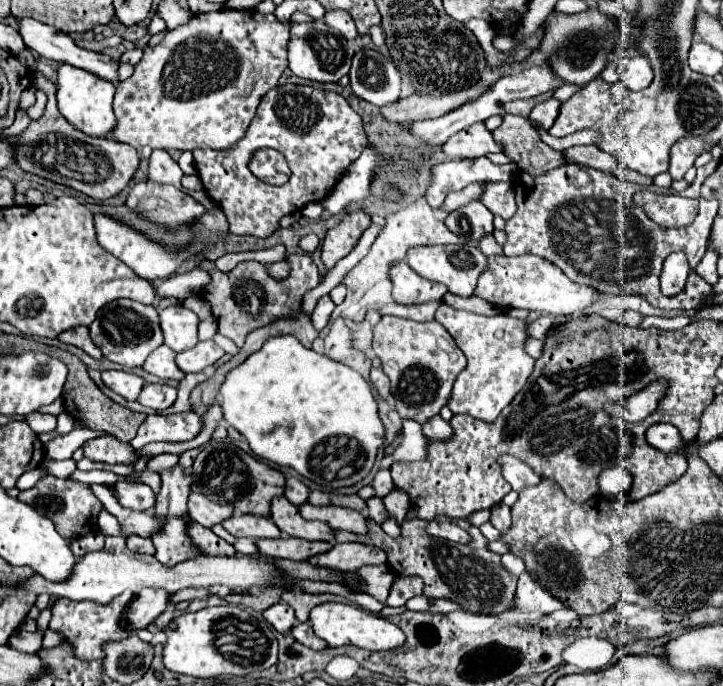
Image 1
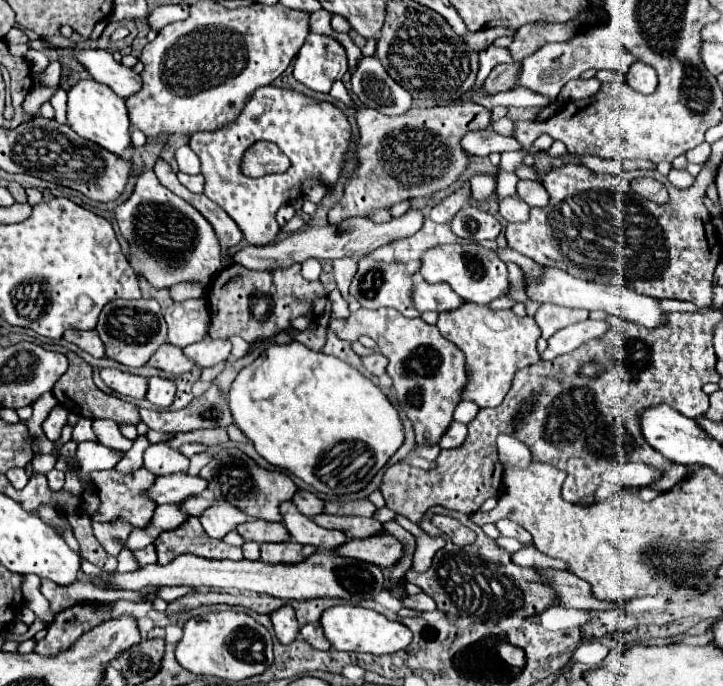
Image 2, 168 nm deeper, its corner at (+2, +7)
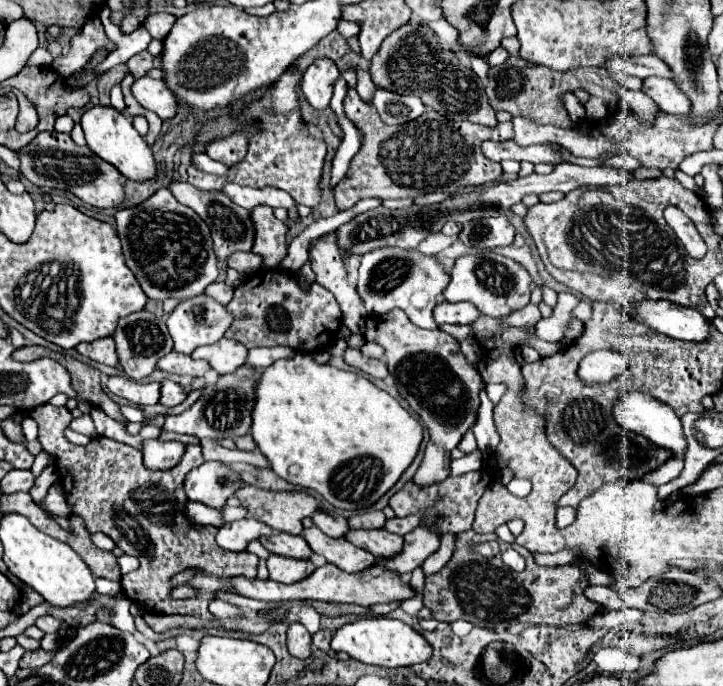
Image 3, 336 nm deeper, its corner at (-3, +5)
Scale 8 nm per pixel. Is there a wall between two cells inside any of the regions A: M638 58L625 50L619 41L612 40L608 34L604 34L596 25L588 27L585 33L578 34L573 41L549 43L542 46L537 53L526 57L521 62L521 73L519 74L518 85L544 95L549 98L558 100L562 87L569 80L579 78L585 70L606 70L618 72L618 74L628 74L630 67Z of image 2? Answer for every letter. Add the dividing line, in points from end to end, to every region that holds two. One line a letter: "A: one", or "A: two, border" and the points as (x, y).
A: one

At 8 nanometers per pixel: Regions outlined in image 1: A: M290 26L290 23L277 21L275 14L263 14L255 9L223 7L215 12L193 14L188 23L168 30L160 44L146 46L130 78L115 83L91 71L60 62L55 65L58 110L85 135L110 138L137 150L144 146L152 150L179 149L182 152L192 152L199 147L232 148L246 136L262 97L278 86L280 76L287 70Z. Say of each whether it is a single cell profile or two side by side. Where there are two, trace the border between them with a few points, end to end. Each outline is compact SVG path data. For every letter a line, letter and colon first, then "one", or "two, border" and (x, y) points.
A: two, border (114, 83), (112, 111), (115, 116), (115, 125), (107, 134), (108, 137)

